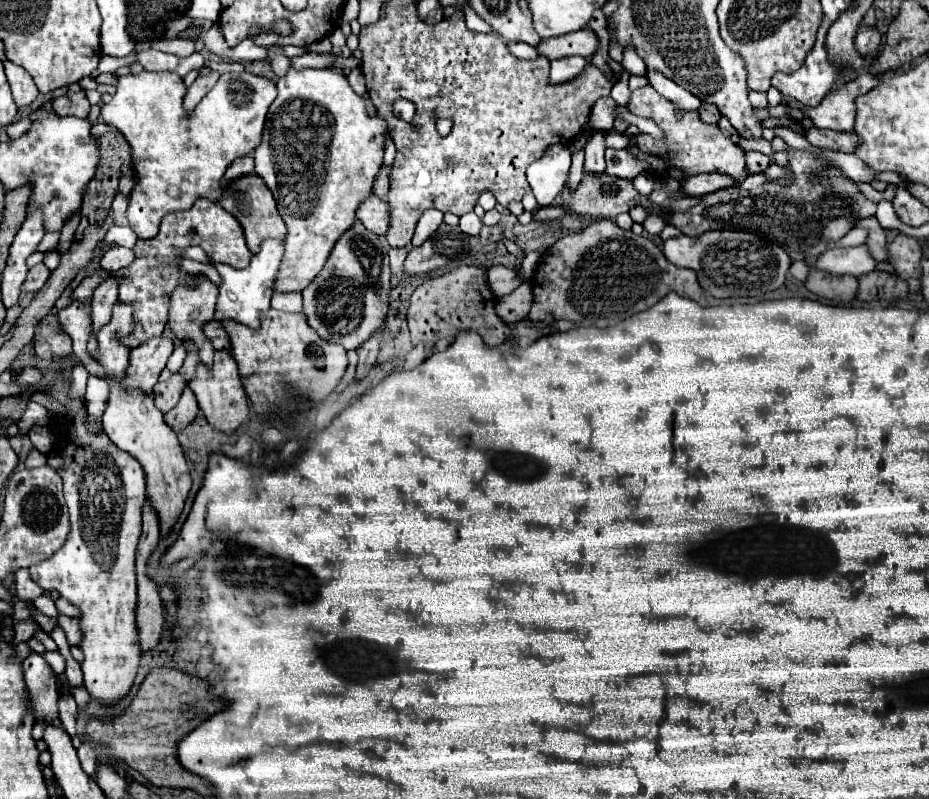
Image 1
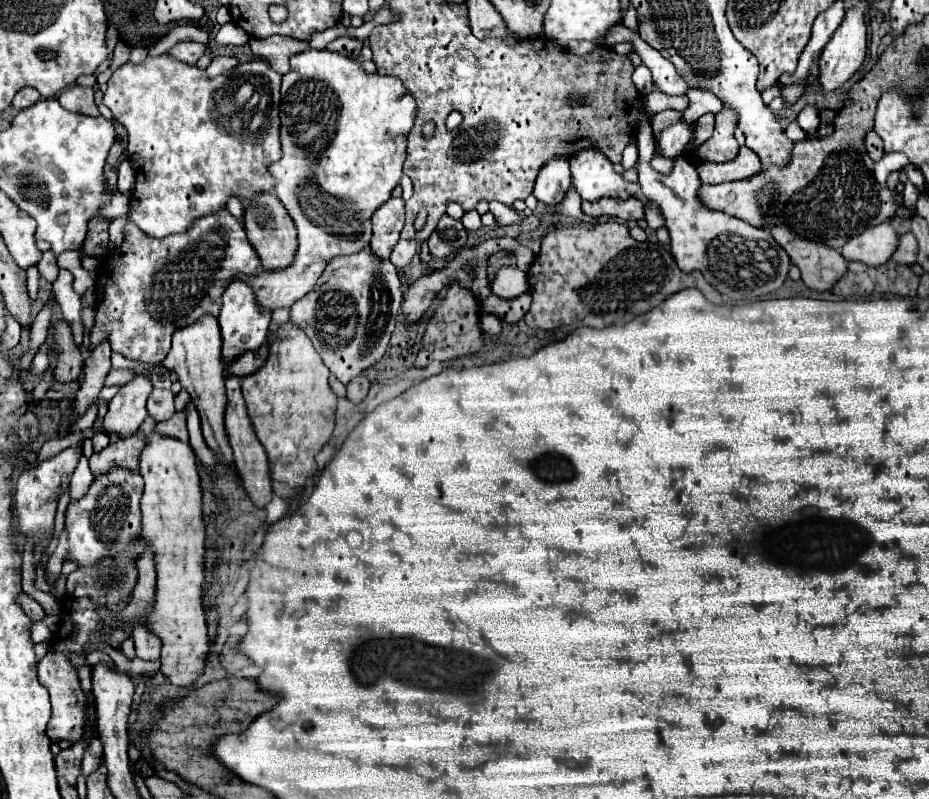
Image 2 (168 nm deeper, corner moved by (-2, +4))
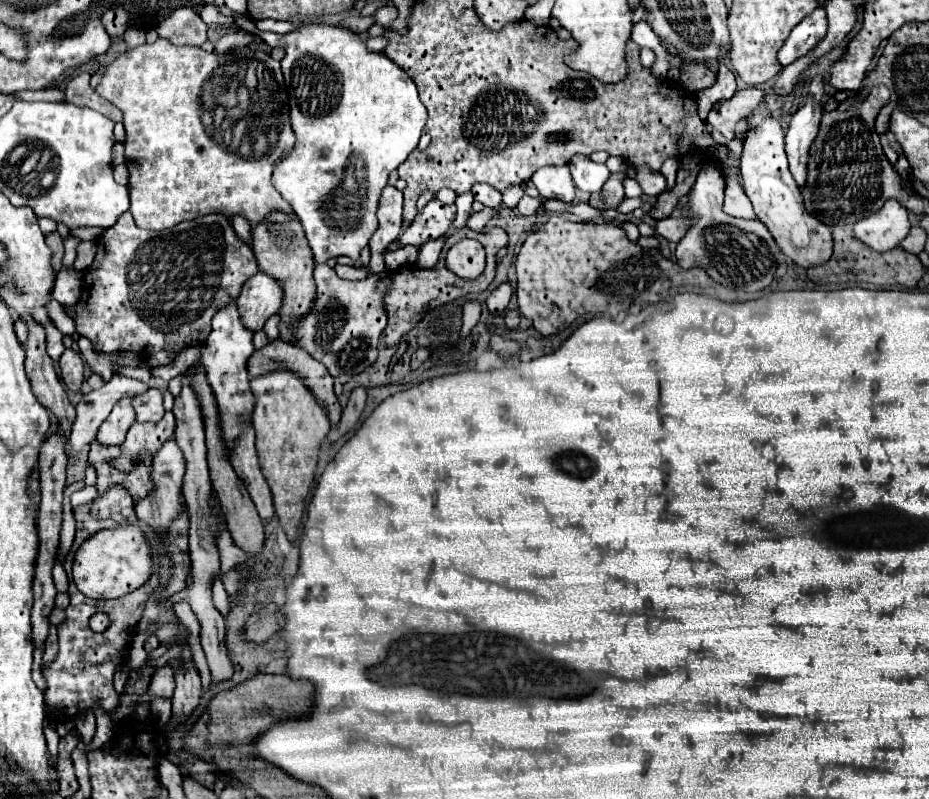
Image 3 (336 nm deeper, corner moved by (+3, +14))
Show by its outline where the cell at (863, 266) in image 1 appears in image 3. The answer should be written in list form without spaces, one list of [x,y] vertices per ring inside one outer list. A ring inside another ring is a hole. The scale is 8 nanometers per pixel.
[[[897,199],[885,201],[877,213],[861,219],[853,227],[855,237],[875,251],[889,251],[897,247],[907,237],[909,229],[911,223],[907,209]]]

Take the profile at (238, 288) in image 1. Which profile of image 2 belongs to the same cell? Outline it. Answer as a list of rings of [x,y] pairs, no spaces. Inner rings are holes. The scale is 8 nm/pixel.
[[[236,279],[232,281],[224,291],[222,295],[224,303],[222,303],[222,309],[220,309],[220,329],[222,329],[222,355],[224,355],[224,361],[232,361],[234,357],[238,357],[240,353],[244,351],[254,351],[258,349],[266,337],[268,337],[268,327],[270,327],[270,319],[272,319],[272,311],[264,311],[258,301],[256,301],[256,295],[254,295],[254,289],[250,287],[250,283],[242,281],[242,279]],[[242,301],[242,303],[238,303]],[[248,301],[248,303],[244,303]],[[252,301],[252,303],[250,303]]]

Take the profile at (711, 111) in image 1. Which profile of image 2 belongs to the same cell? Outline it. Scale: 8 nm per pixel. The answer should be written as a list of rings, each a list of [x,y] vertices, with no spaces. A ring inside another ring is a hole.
[[[706,113],[706,115],[702,115],[696,121],[696,125],[694,125],[694,137],[700,137],[702,141],[706,141],[712,135],[712,129],[714,129],[714,115]]]

